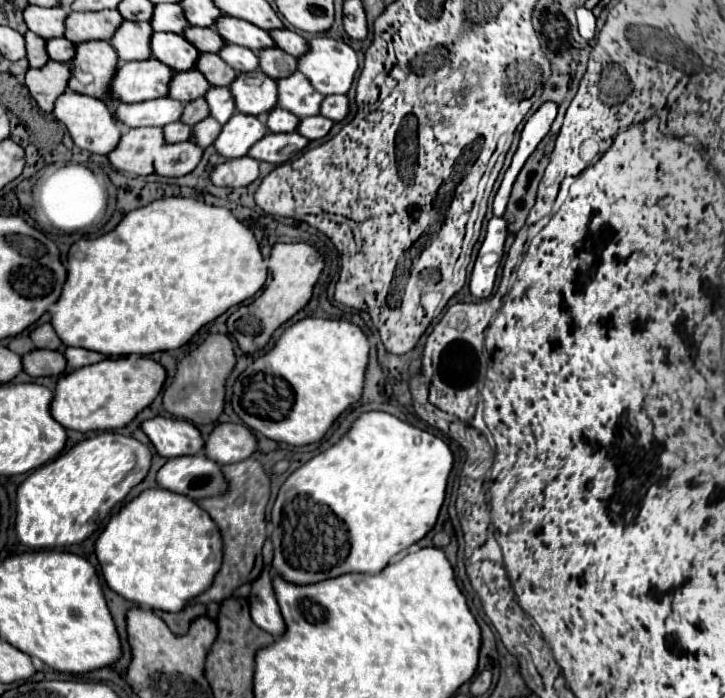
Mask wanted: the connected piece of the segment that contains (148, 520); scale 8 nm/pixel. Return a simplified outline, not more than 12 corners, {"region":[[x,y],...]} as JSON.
{"region":[[144,490],[96,540],[106,584],[182,612],[222,534],[196,500]]}

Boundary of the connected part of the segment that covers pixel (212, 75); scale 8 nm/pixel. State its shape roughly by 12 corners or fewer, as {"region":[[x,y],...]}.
{"region":[[200,54],[196,68],[214,86],[230,86],[238,72],[220,56]]}

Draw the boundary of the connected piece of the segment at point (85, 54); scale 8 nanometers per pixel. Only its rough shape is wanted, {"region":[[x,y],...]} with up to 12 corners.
{"region":[[82,42],[68,88],[112,104],[118,54]]}

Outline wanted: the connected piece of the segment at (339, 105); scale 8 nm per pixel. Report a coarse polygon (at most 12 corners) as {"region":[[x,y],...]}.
{"region":[[326,96],[322,114],[334,122],[348,116],[348,96]]}

